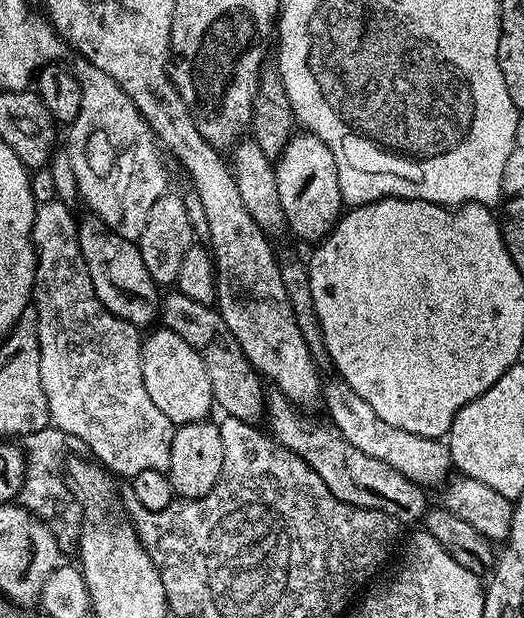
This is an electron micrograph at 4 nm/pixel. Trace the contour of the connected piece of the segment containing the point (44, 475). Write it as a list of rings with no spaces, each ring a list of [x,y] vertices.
[[[53,425],[25,436],[26,476],[20,503],[37,519],[44,521],[44,525],[52,529],[63,552],[70,553],[75,550],[78,538],[82,535],[82,504],[70,492],[70,486],[66,483],[64,474],[64,460],[68,455],[66,443],[68,444],[68,436]]]

